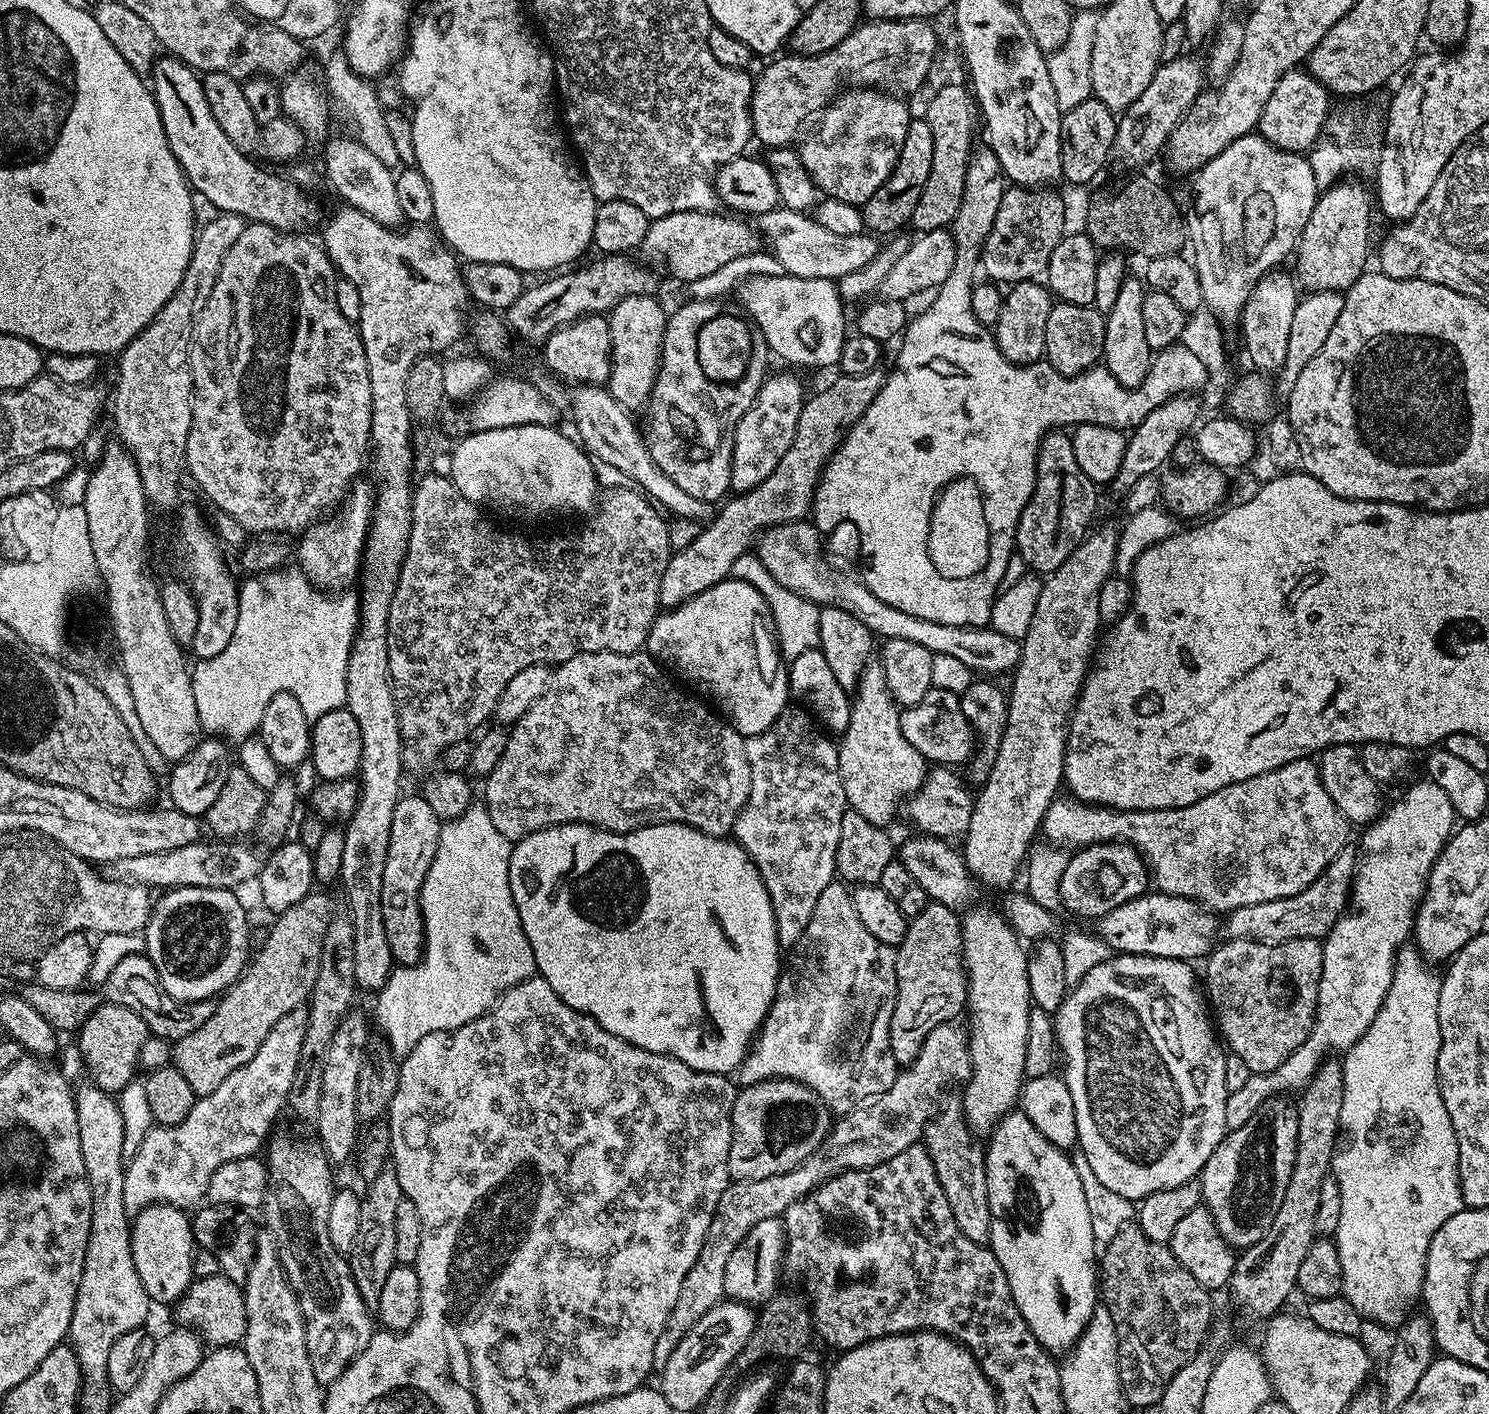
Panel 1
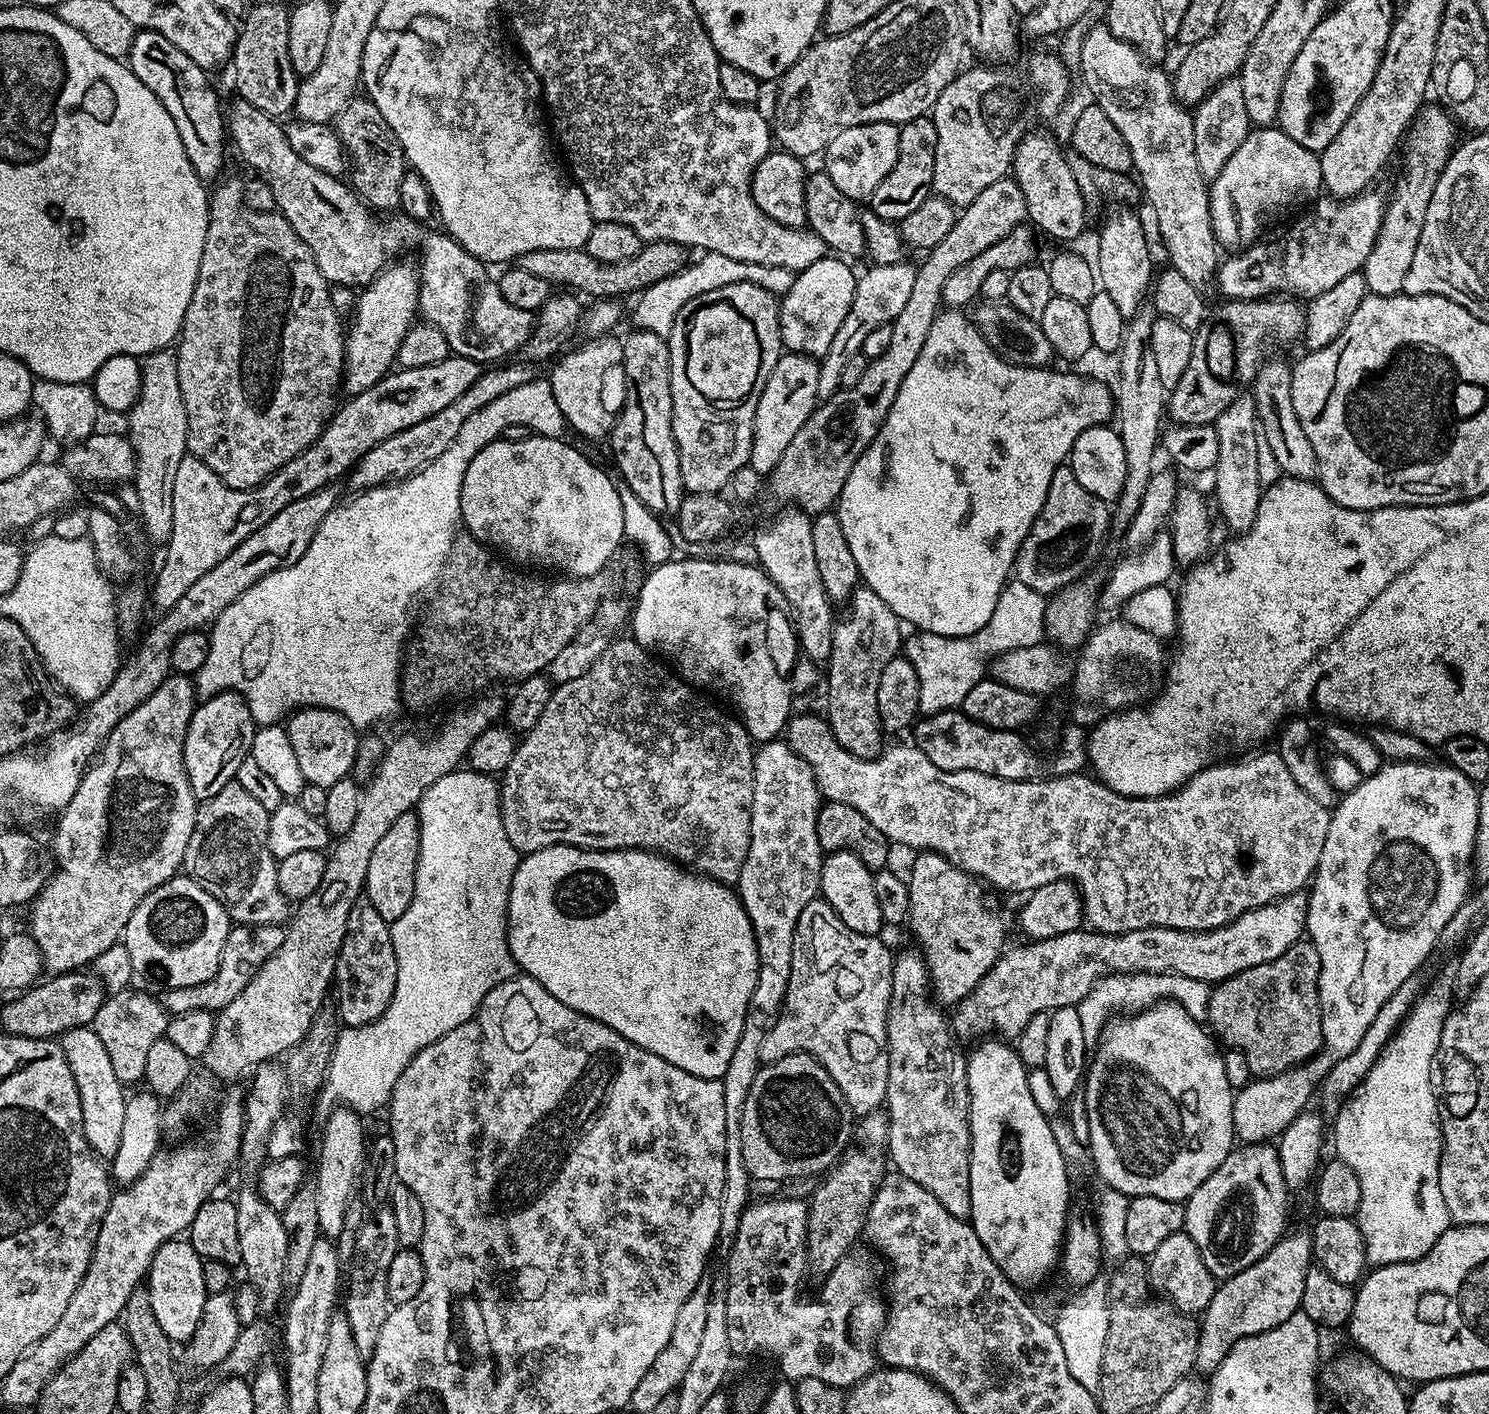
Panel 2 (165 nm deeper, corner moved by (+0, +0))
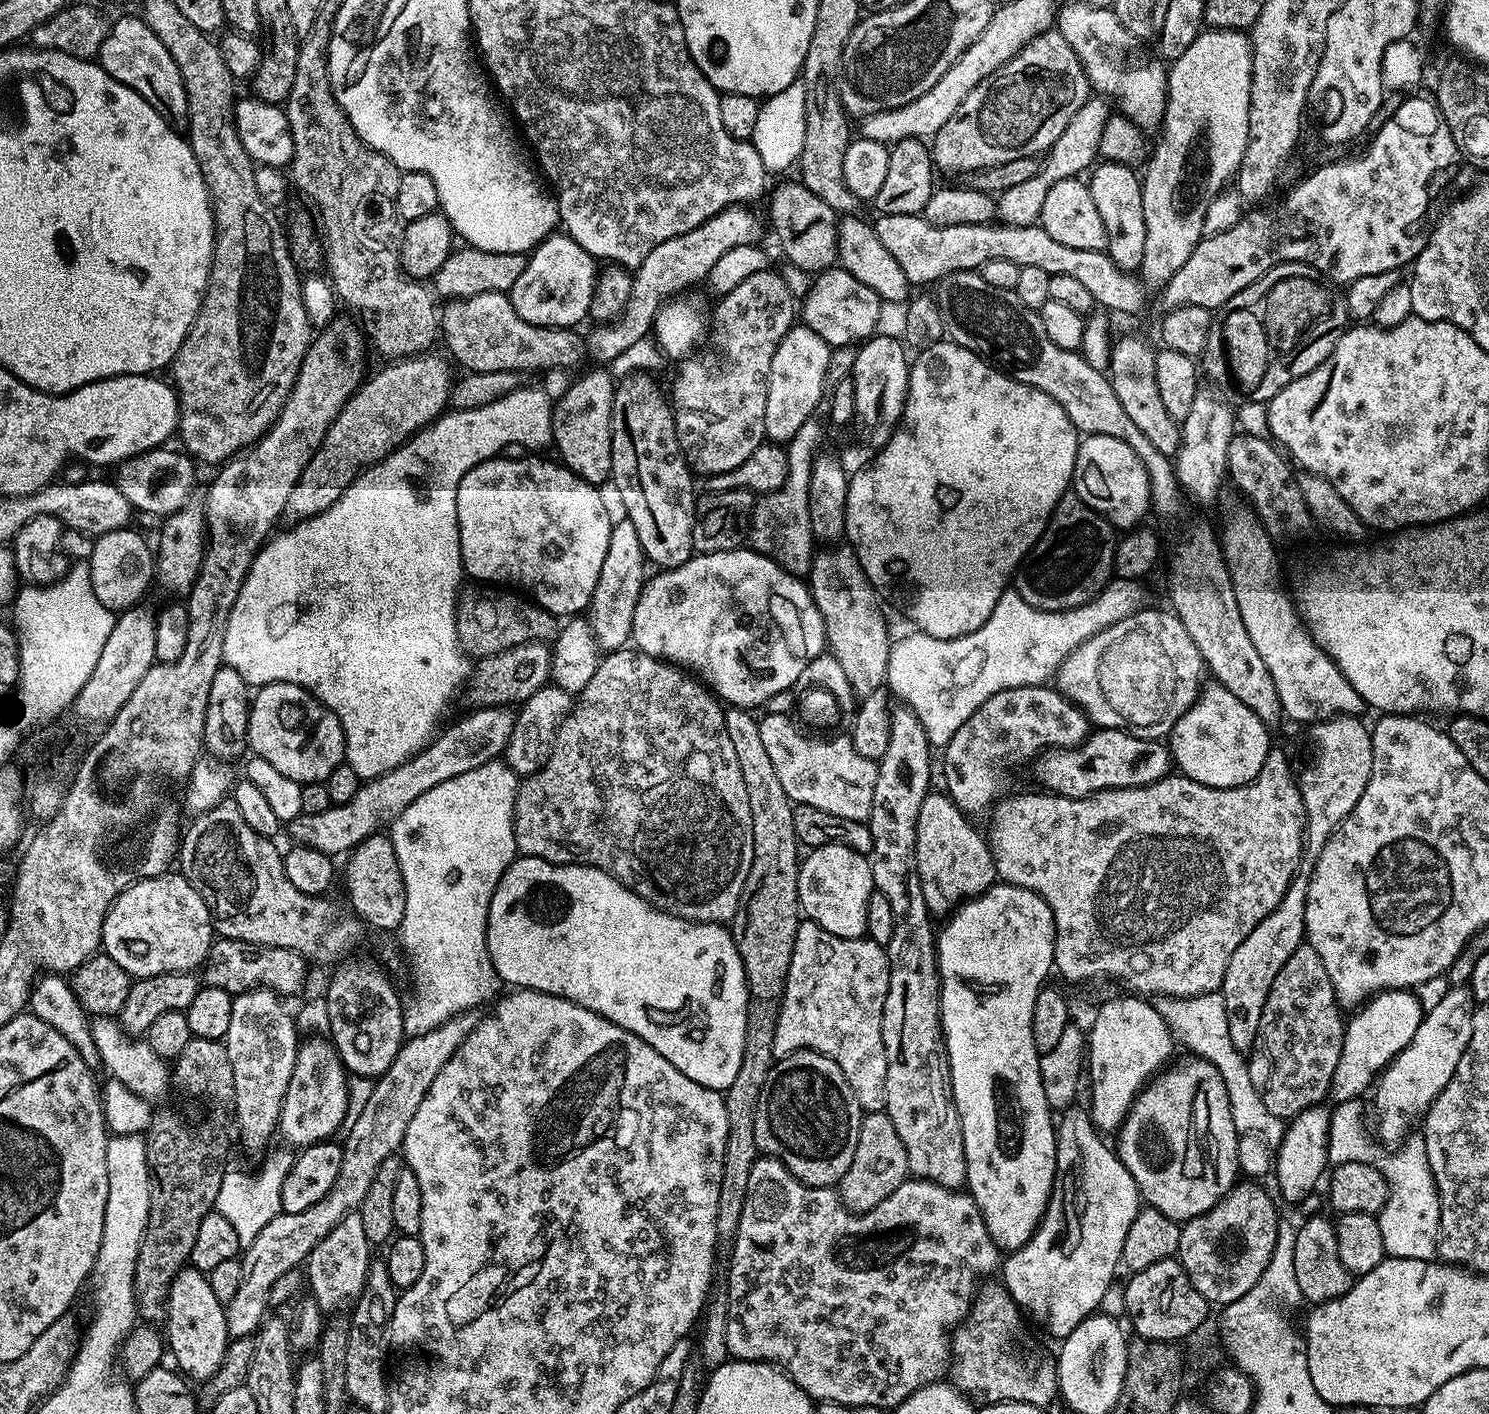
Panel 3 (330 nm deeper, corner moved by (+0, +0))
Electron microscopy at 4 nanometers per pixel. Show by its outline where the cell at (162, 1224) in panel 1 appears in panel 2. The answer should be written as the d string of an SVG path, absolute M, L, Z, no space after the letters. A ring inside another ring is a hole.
M173 1238L156 1251L148 1268L146 1287L150 1303L154 1305L154 1315L166 1338L173 1342L186 1342L202 1322L202 1310L208 1297L206 1282L202 1282L203 1265L204 1260L187 1239Z

